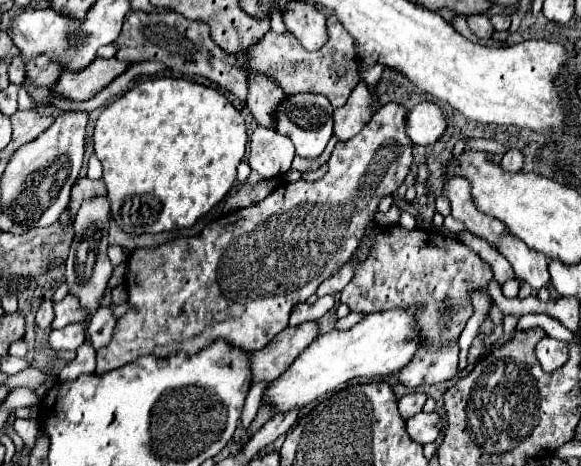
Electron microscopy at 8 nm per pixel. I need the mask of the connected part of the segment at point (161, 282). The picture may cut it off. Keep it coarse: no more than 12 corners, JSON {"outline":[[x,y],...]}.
{"outline":[[406,107],[196,237],[128,259],[96,373],[256,351],[412,165]]}

